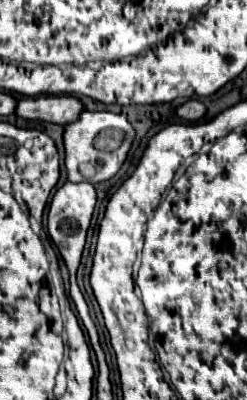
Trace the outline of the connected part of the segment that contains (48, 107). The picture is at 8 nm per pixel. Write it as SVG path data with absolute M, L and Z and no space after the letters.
M56 95L56 97L22 97L16 113L24 119L38 119L48 123L68 125L80 117L84 105L78 97Z

